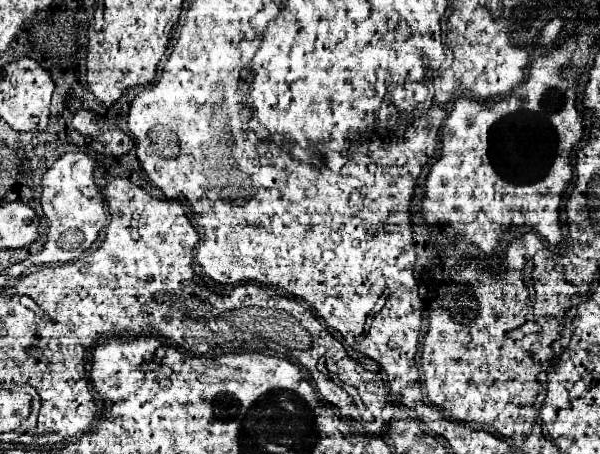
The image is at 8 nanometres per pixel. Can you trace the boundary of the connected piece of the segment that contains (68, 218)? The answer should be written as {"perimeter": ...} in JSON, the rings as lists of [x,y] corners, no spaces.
{"perimeter":[[[83,151],[63,153],[43,175],[41,183],[41,209],[47,219],[47,245],[43,249],[45,265],[61,265],[79,259],[99,237],[101,229],[107,225],[105,197],[95,183],[95,169],[99,161]]]}

